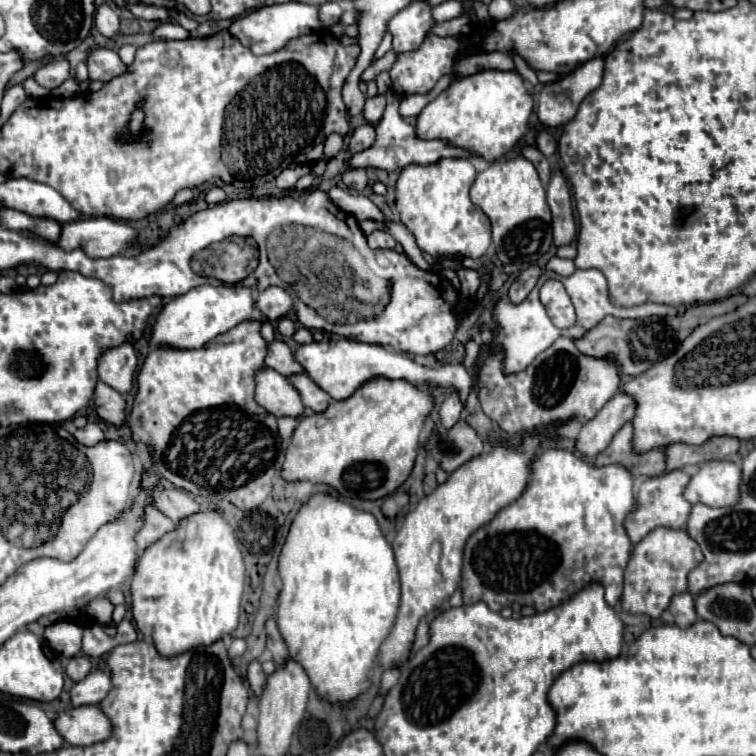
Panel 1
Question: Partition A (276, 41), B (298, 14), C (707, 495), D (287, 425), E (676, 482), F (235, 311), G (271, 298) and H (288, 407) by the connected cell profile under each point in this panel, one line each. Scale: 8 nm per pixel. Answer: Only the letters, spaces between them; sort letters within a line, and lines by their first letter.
A B
C
D
E
F
G
H

